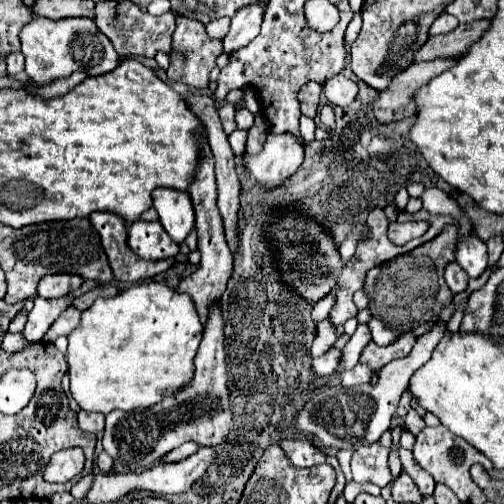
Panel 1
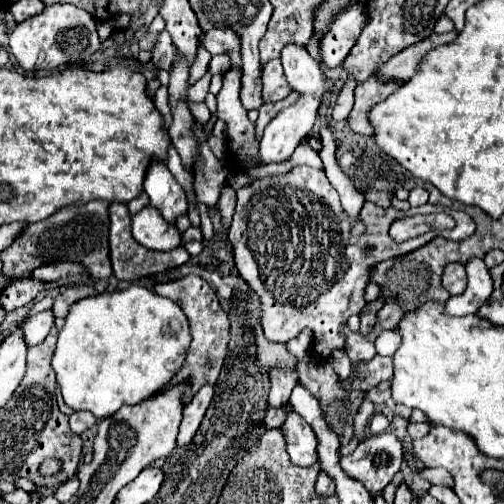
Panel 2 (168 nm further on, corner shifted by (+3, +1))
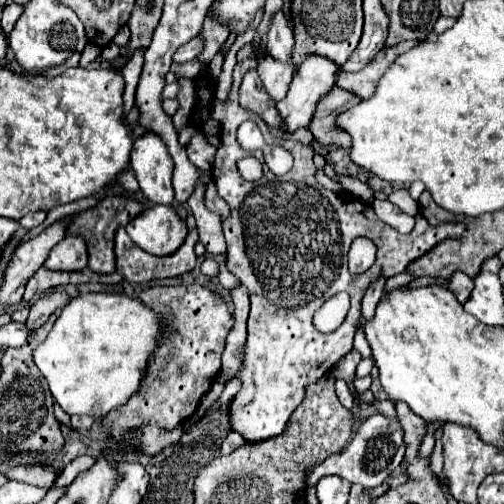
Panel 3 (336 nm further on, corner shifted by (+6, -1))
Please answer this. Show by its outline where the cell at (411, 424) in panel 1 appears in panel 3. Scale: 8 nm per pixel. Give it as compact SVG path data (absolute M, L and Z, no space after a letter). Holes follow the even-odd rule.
M436 429L434 437L436 437L436 445L434 445L434 451L432 451L432 455L430 455L430 469L432 469L432 473L436 473L436 475L446 483L446 477L442 477L442 443L440 443L442 431Z

